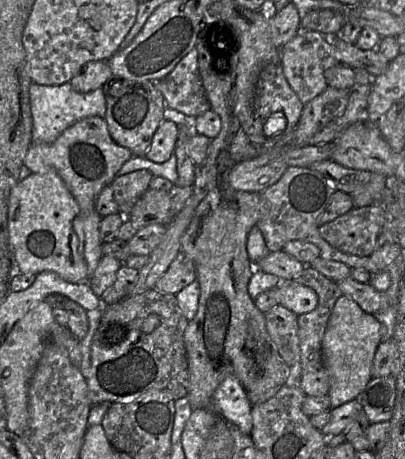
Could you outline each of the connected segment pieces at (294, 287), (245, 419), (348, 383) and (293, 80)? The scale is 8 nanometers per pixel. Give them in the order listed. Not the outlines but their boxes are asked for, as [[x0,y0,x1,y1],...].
[[276,281,318,315],[212,374,253,435],[322,295,381,408],[280,28,340,105]]

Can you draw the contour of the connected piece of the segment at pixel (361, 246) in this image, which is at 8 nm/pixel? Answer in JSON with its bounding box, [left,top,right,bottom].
[318,204,385,257]

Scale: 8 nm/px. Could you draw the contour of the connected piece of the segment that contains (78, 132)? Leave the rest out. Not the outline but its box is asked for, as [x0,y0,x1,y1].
[23,116,132,217]

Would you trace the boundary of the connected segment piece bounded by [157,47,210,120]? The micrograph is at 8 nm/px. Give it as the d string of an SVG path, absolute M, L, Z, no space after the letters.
M194 47L176 67L157 82L166 106L187 120L210 110L210 103L198 70L198 51Z

